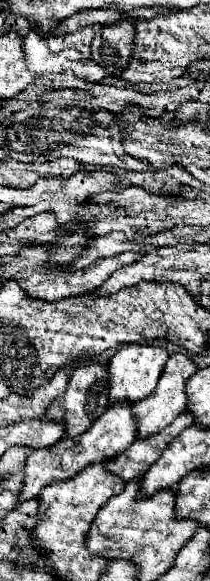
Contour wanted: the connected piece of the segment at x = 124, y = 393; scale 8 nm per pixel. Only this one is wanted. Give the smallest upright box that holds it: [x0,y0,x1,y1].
[110,344,168,404]

